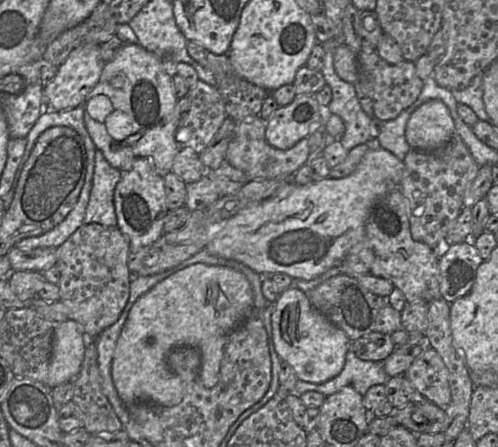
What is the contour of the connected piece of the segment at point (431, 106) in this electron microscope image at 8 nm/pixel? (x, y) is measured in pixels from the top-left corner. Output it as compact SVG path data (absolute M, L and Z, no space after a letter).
M440 100L422 104L408 120L405 135L412 150L439 151L455 135L448 107Z

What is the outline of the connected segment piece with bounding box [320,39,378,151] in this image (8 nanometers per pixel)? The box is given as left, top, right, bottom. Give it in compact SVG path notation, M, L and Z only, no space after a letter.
M333 40L320 44L325 51L324 65L320 72L325 78L326 85L332 90L327 114L335 114L342 118L345 131L340 142L349 151L377 137L378 122L363 111L356 95L355 84L347 83L337 75L333 62L335 48Z

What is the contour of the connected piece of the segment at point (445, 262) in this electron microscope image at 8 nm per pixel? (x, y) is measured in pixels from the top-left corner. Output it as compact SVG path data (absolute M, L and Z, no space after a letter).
M473 242L451 245L438 261L441 297L451 304L466 295L473 286L477 268L482 262Z

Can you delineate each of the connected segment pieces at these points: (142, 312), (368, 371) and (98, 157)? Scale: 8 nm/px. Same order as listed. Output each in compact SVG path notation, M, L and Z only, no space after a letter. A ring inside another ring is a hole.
M197 263L158 282L133 304L117 340L112 376L119 398L126 406L137 402L150 402L164 407L178 405L184 397L184 385L166 361L169 352L177 346L194 347L200 352L201 383L205 388L213 388L219 381L221 361L230 334L254 313L254 294L248 279L242 272L230 267ZM220 292L228 299L229 306L218 311L216 302Z
M350 348L346 354L344 368L339 375L320 384L298 379L295 390L298 397L308 391L320 392L327 397L345 386L350 386L364 396L369 388L385 385L389 379L390 376L386 373L383 362L363 361Z
M98 149L95 152L94 161L92 190L83 222L117 226L114 191L122 172L112 167Z

